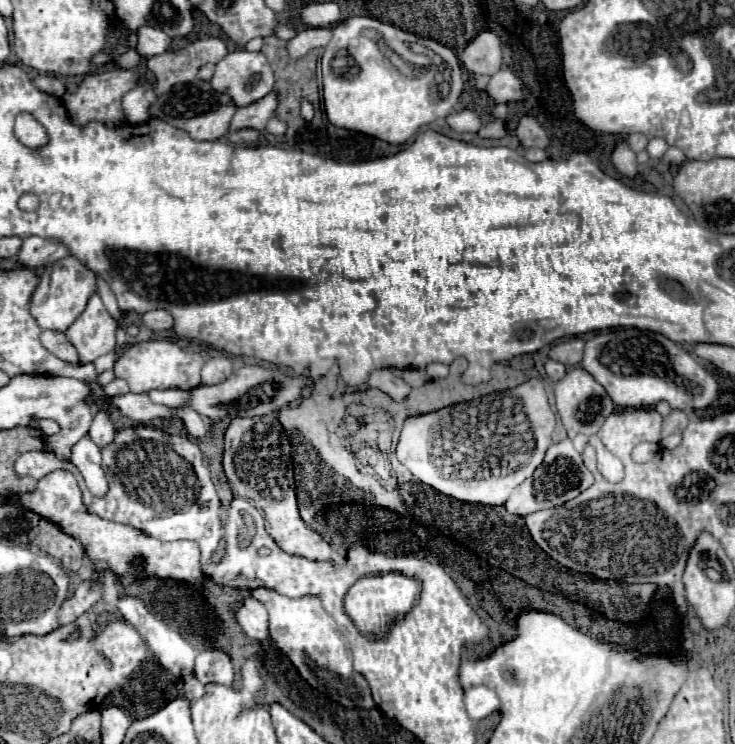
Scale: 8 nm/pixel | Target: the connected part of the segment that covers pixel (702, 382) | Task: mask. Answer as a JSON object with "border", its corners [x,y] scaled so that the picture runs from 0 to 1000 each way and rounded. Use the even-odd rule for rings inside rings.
{"border":[[[838,441],[811,449],[797,460],[792,492],[824,522],[833,540],[846,548],[893,546],[906,538],[914,548],[947,551],[966,546],[977,530],[971,505],[928,462],[882,444]]]}

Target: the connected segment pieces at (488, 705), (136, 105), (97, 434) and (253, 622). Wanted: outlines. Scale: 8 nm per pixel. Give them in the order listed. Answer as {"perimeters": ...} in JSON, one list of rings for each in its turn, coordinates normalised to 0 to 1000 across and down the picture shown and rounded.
{"perimeters":[[[[645,922],[645,925],[637,925],[631,930],[631,946],[634,946],[637,962],[645,970],[650,970],[650,968],[667,962],[672,954],[678,954],[680,941],[678,941],[678,933],[669,925]]],[[[201,110],[188,113],[182,121],[171,124],[166,132],[166,142],[169,142],[169,153],[177,169],[188,169],[188,167],[199,167],[204,161],[204,142],[210,140],[212,126],[210,118]]],[[[136,548],[128,559],[128,567],[122,573],[122,589],[133,597],[133,602],[141,602],[144,597],[150,597],[150,591],[155,591],[155,570],[150,565],[150,551],[147,548]]],[[[329,806],[329,815],[321,823],[321,833],[343,860],[356,863],[365,858],[365,823],[351,806]]]]}

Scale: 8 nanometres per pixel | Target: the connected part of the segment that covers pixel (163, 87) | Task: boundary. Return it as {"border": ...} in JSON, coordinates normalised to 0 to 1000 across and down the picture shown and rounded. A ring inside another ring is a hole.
{"border":[[[278,51],[264,59],[256,59],[248,67],[226,70],[199,81],[201,91],[212,102],[212,121],[229,124],[237,113],[261,110],[275,86],[299,83],[310,73],[307,59],[299,51]]]}

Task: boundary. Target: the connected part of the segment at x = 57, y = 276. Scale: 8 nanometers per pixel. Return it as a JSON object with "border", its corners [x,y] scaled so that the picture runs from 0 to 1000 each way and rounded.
{"border":[[[90,344],[71,358],[63,358],[54,382],[44,398],[44,425],[57,444],[93,444],[93,438],[114,419],[120,401],[131,392],[131,368],[120,363],[106,347]]]}

